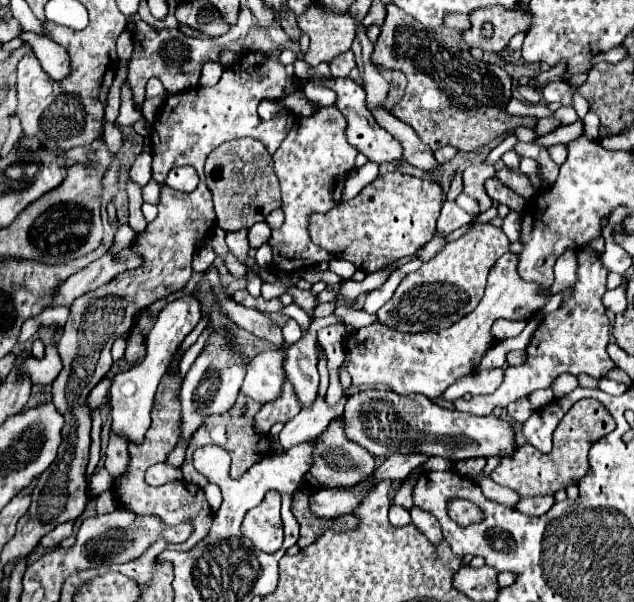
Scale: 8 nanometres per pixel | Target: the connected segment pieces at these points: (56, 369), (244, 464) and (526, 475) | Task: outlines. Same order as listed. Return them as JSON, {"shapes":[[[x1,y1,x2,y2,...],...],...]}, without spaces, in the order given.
{"shapes":[[[47,346,43,360,35,360,33,356,29,356,27,360,21,362,17,370,21,370,23,376,31,378,33,384,45,386,45,384,51,384,57,378,57,374,61,372,61,358,55,346]],[[239,394,239,398,237,398,235,406,231,408,231,412,207,418,207,420,203,422,203,426,195,432,195,438,191,438,191,444,189,444,189,448,187,448,185,464,181,466,183,478,185,478,187,482,191,480,191,484,197,484,197,486,201,486,201,488,207,484,207,478,205,478,201,472,197,472,197,470,193,468,193,452,195,452,199,446,205,446,205,444,217,444,217,446,221,446,221,448,225,448,225,450,229,452,229,456,231,456,231,460,233,460,233,462,231,462,231,478,239,478,239,476,241,476,243,472,247,472,257,460,261,460,263,456,267,456,269,450,271,450,271,438,265,436,265,434,255,434,255,432,253,432,253,416,255,416,255,412,257,412,259,408,261,408,259,402,247,400,247,396]],[[583,398,577,401,559,422,553,436,553,450,549,454,539,452,531,444,517,446,513,454,501,460,501,464,493,470,491,478,495,478,497,484,515,490,521,498,549,496,557,490,565,490,571,484,577,486,579,480,589,472,587,456,590,446,615,428,615,421,599,401]]]}

